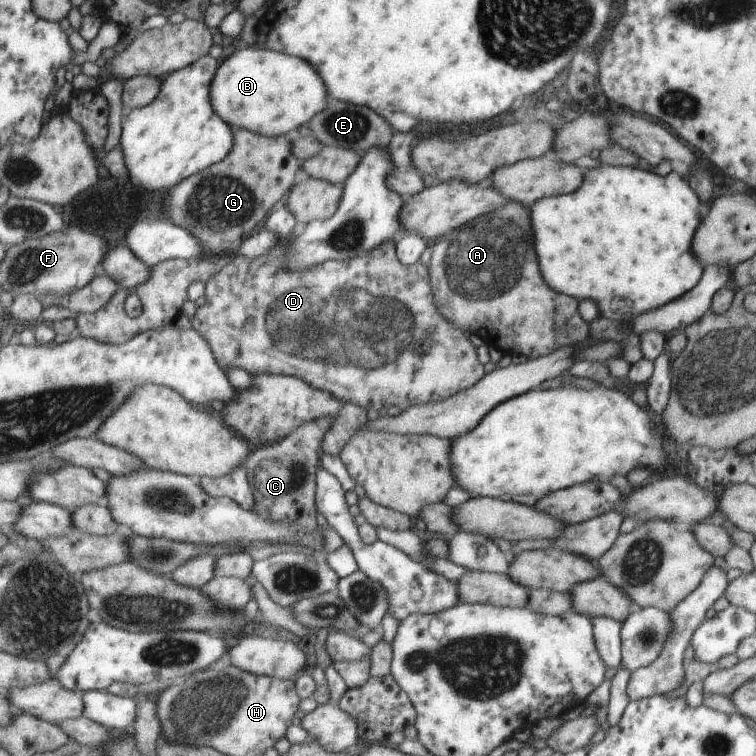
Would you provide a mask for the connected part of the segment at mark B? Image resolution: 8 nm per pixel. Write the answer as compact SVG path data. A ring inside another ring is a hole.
M252 46L224 60L212 86L214 110L234 130L243 128L267 137L296 133L302 124L308 124L314 115L322 112L326 98L328 90L310 62Z

